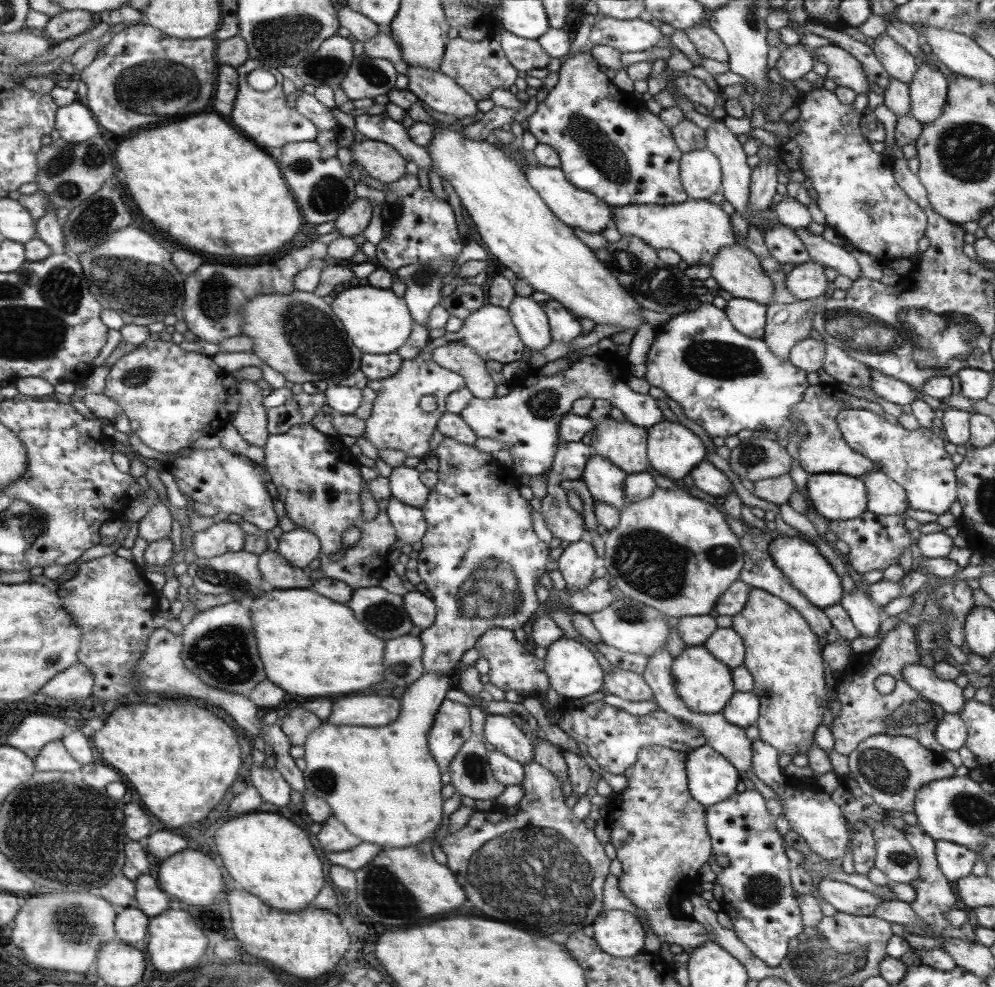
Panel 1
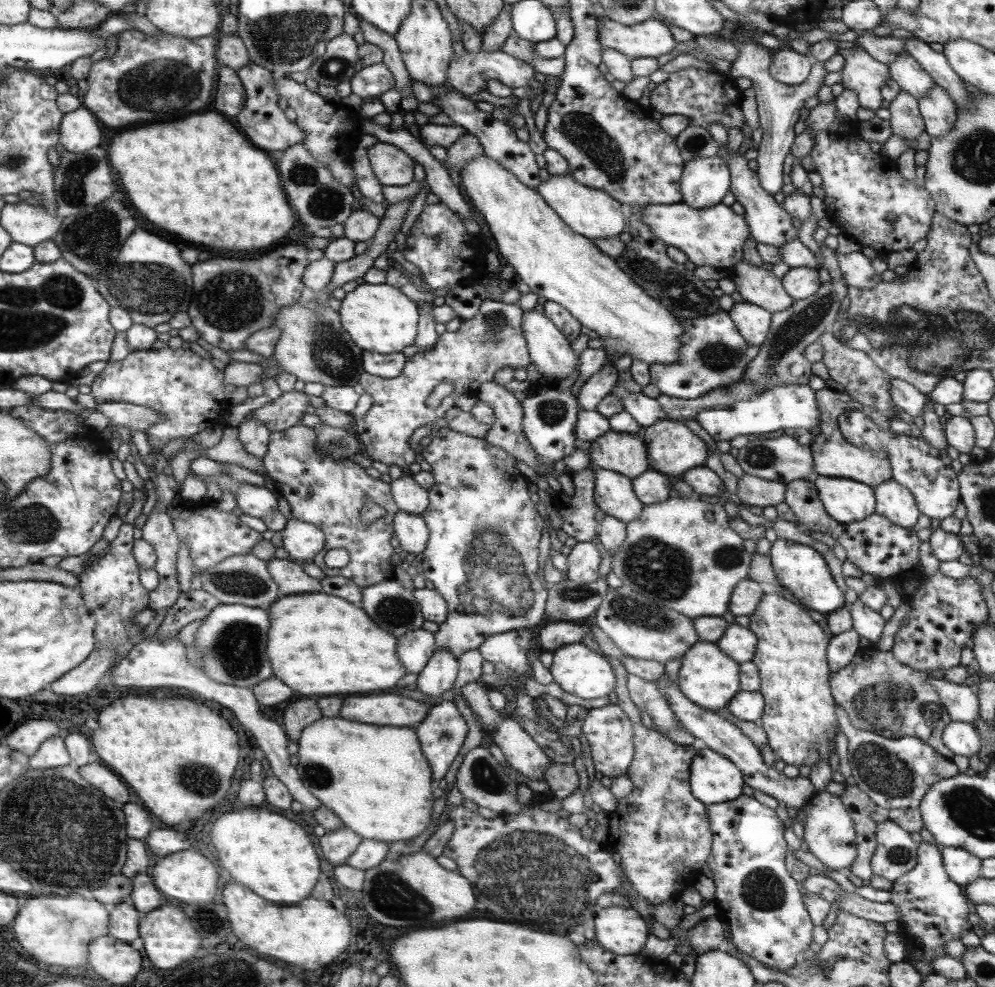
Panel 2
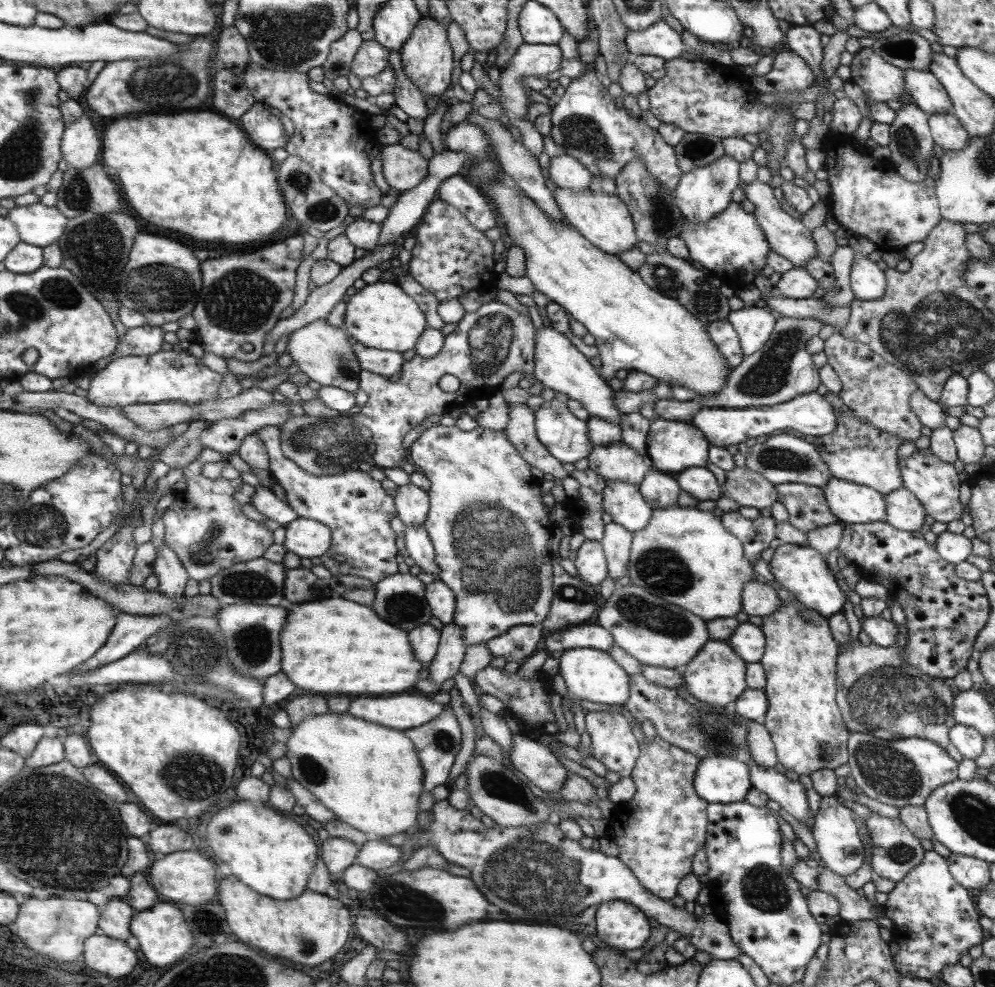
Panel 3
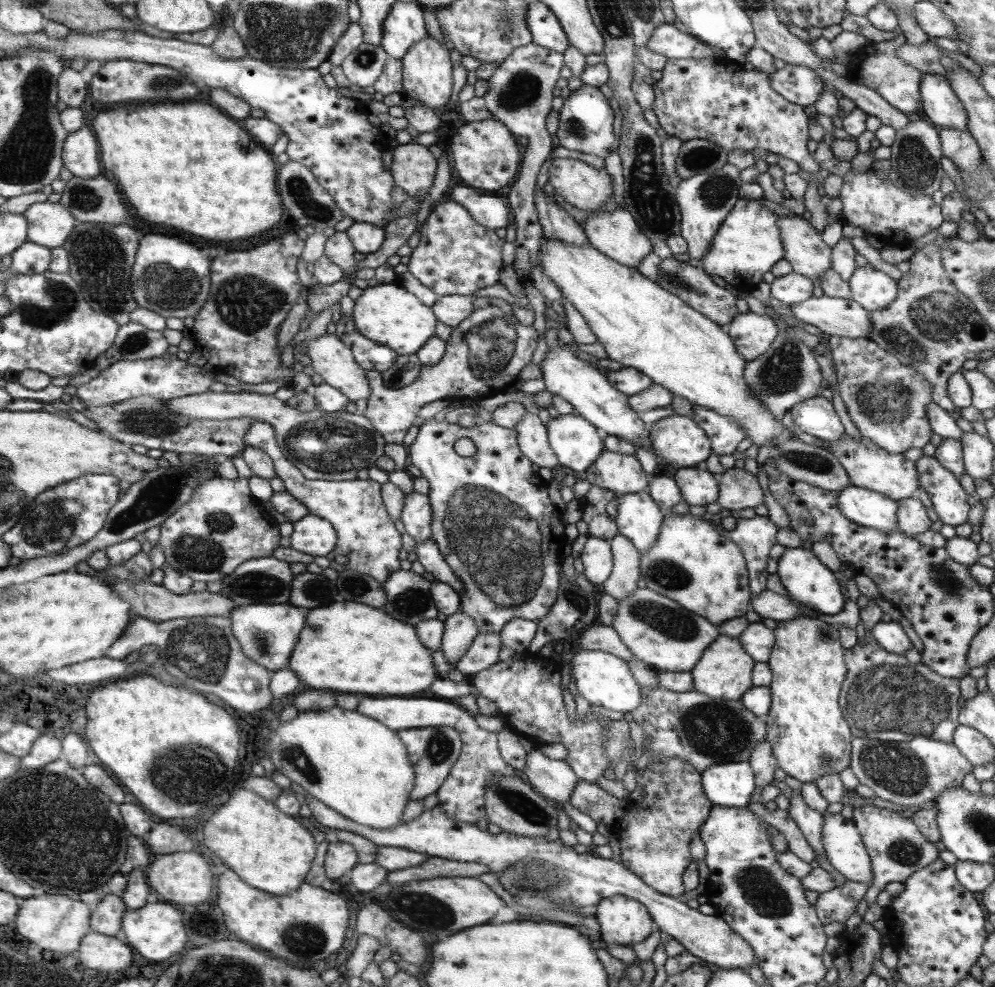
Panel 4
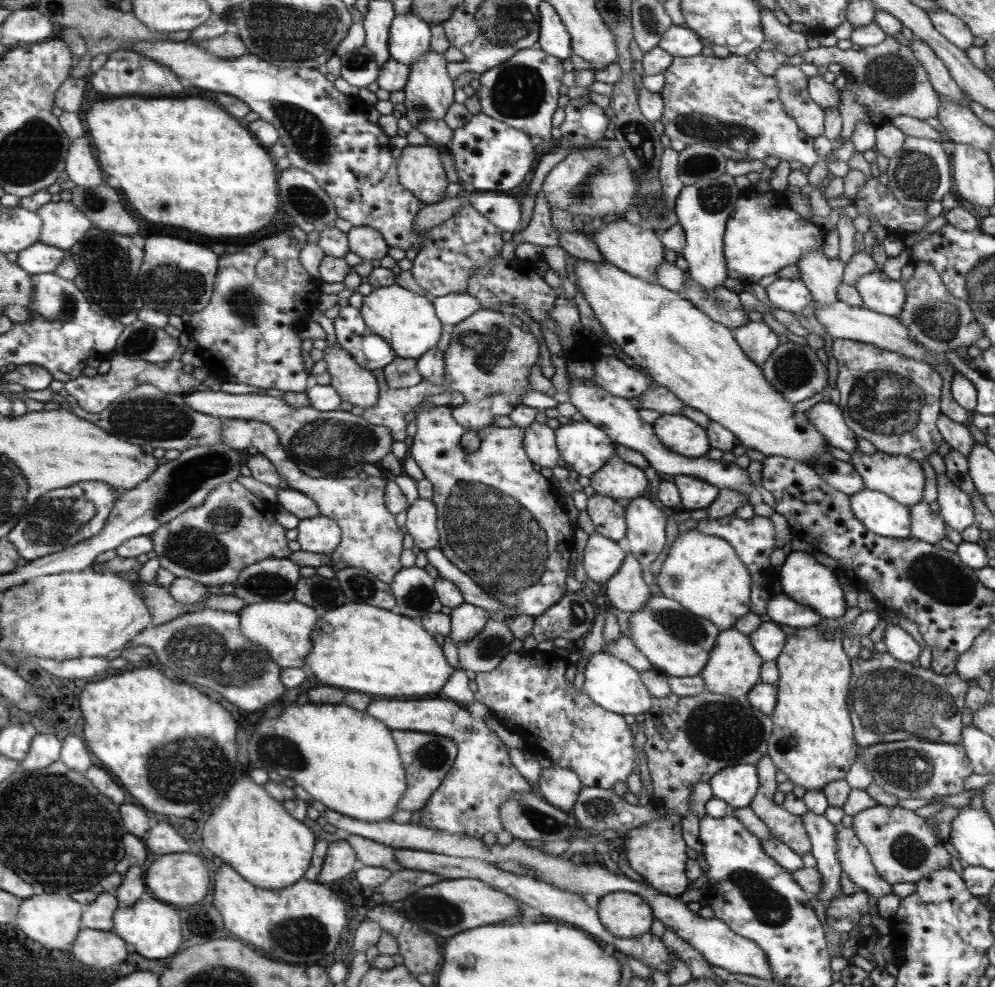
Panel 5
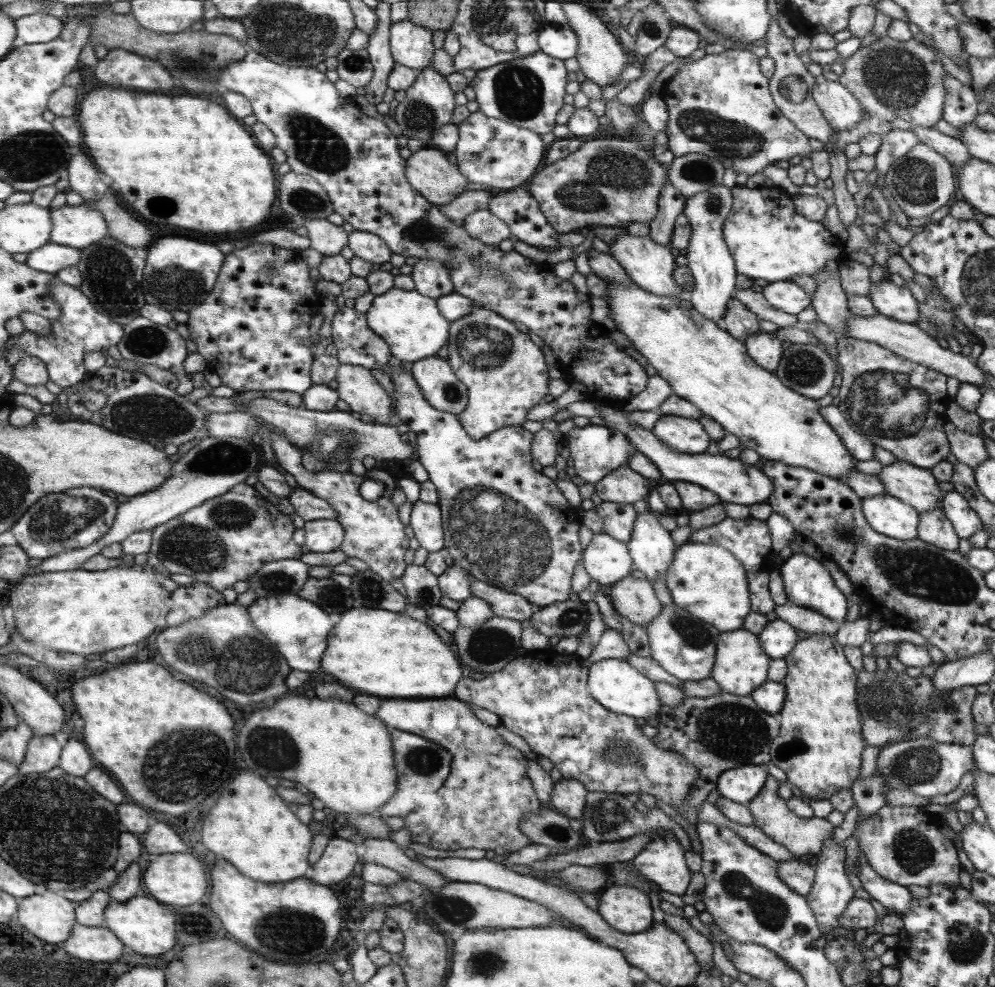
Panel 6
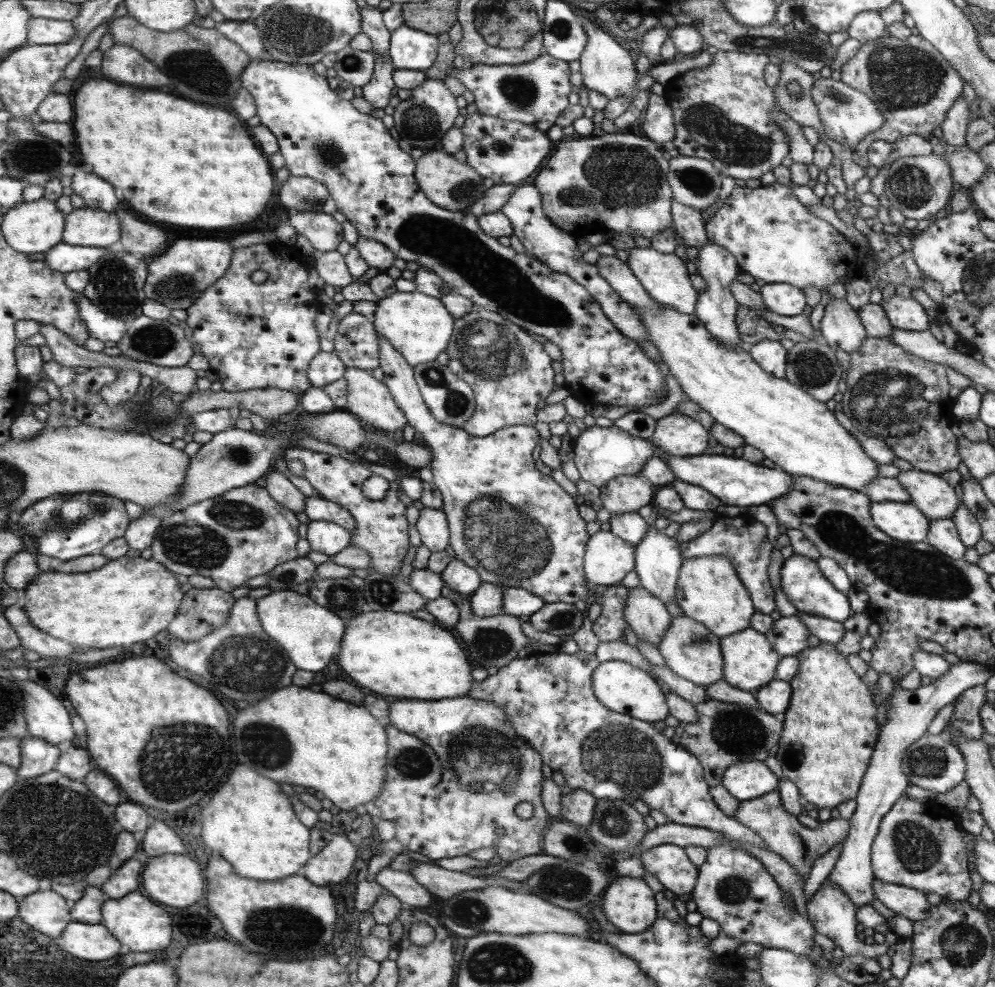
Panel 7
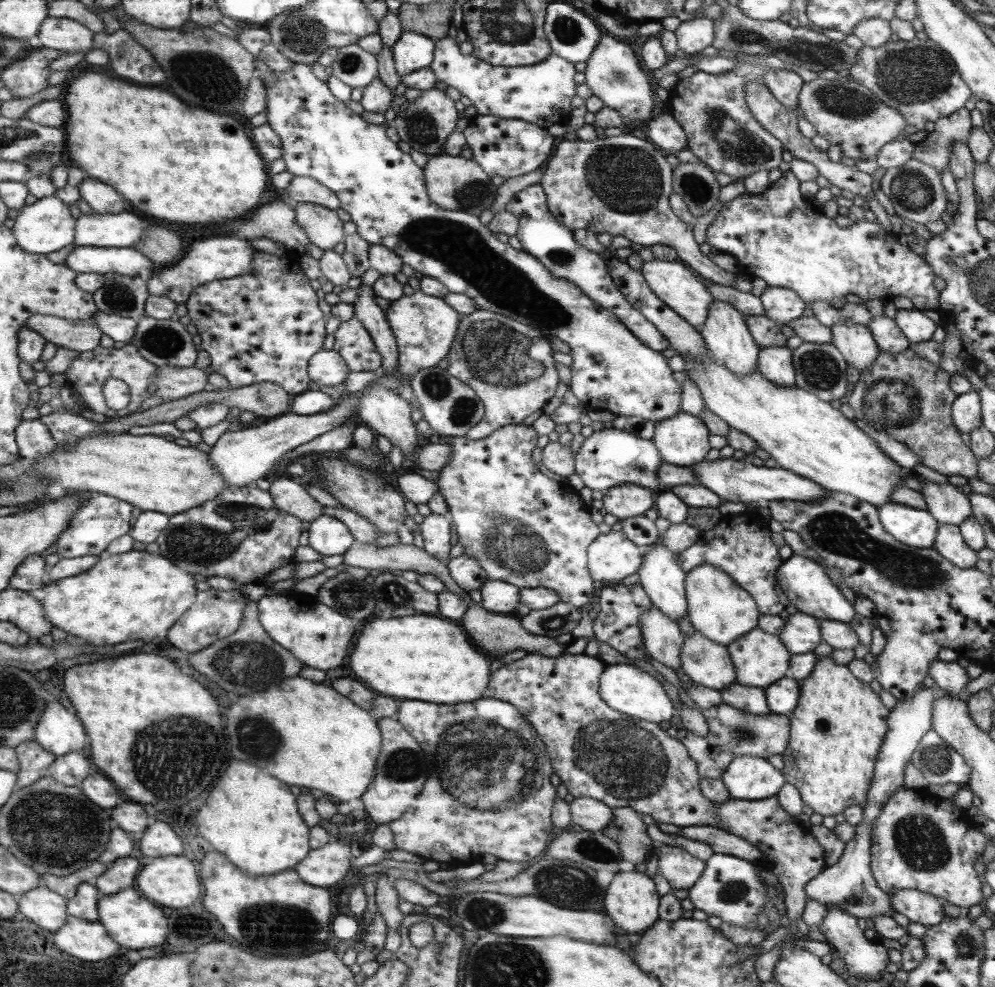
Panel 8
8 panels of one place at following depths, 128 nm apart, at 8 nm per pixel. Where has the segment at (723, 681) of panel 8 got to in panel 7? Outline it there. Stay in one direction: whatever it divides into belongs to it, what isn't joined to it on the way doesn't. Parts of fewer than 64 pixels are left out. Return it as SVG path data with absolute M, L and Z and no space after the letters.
M685 615L671 617L668 629L662 632L658 642L658 651L665 662L664 665L671 672L692 684L705 687L724 678L720 637L709 632L704 624L693 620L692 617Z

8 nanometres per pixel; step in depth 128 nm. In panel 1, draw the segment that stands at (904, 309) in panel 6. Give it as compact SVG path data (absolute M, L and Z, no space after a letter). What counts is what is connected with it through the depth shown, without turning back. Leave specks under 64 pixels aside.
M806 228L792 230L807 251L807 257L817 265L821 264L834 270L838 276L851 281L861 277L858 258L855 253L843 250L824 240L822 236L809 234Z

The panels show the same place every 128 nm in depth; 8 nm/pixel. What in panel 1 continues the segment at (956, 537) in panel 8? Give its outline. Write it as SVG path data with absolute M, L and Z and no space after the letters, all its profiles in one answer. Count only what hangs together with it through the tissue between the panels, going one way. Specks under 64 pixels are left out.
M873 470L861 480L867 489L867 512L885 516L904 515L908 508L906 492L892 478L879 470Z

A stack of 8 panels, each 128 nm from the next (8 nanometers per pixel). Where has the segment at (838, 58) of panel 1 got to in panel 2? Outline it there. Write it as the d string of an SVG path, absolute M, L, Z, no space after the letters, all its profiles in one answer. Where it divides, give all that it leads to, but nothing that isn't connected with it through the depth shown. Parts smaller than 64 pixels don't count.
M860 46L837 49L836 53L844 60L838 72L839 84L858 96L859 106L874 112L883 100L879 95L879 87L891 78L888 65L873 60Z

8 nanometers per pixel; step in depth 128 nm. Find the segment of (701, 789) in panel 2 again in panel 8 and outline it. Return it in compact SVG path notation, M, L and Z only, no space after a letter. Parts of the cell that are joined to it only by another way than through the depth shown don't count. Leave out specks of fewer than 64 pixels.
M741 756L733 759L720 776L728 795L737 800L761 800L775 797L786 782L764 758Z

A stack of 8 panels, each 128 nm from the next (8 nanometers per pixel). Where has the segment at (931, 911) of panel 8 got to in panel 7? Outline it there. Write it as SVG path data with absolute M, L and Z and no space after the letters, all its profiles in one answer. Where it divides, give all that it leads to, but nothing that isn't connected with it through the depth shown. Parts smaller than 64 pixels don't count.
M871 879L871 890L875 900L879 900L885 908L913 922L928 918L931 912L925 893L917 889Z

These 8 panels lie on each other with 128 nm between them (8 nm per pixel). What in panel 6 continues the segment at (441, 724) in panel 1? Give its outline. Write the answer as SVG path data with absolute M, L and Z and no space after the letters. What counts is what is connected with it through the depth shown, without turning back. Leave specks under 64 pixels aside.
M389 729L392 740L392 750L395 753L395 767L397 771L396 791L392 798L376 810L380 817L405 817L416 811L419 806L431 797L448 778L451 770L451 755L439 744L425 740L424 737L415 736L412 733L401 732L397 729Z

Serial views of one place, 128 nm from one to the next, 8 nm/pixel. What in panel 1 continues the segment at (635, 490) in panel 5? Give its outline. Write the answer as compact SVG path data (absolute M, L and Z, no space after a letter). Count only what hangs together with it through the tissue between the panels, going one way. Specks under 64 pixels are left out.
M607 416L604 421L593 425L589 433L591 451L612 461L627 474L651 469L648 458L645 458L645 440L648 440L645 428Z

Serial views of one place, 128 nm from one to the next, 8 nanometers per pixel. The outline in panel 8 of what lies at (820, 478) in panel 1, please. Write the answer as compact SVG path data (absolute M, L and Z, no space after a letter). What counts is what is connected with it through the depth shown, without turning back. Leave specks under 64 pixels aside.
M883 503L877 508L880 523L897 541L915 548L933 547L938 522L926 510Z

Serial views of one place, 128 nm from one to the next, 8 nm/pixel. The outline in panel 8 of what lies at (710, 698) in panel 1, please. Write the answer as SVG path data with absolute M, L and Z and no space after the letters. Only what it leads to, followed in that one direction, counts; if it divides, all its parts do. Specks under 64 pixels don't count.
M752 628L747 634L726 644L728 655L735 665L736 683L742 686L765 689L788 673L790 652L781 643L780 637L761 628Z

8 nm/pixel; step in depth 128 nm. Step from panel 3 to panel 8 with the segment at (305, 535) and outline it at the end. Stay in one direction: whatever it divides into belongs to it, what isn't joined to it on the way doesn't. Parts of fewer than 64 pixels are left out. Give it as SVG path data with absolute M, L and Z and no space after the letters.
M319 515L309 522L308 545L320 556L343 554L354 542L352 533L336 517Z

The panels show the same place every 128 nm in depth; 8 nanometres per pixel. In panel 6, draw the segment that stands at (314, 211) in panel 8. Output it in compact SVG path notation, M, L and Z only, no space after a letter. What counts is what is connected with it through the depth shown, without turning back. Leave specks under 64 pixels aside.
M325 219L303 220L303 227L307 231L306 238L310 242L310 248L324 257L339 255L347 245L348 234L340 226L334 226Z

